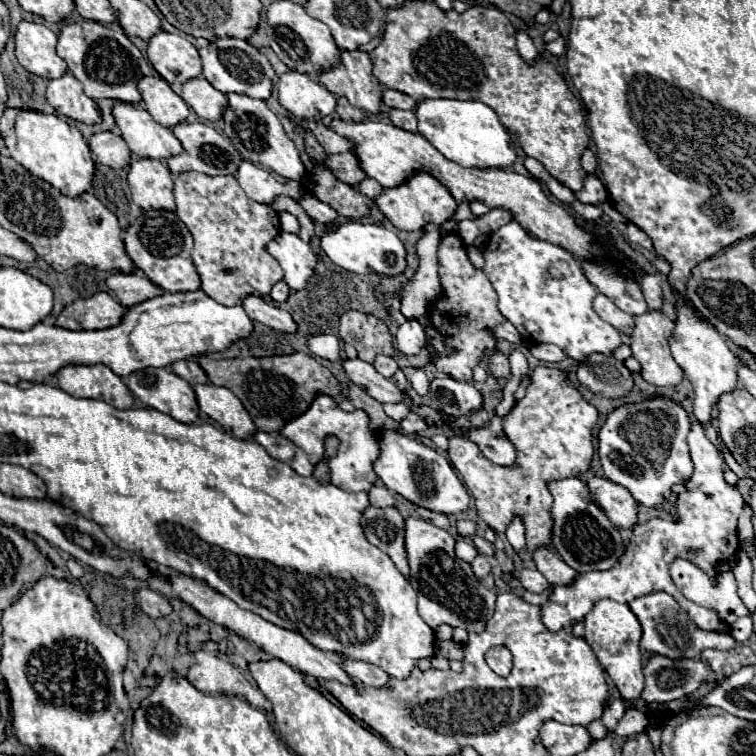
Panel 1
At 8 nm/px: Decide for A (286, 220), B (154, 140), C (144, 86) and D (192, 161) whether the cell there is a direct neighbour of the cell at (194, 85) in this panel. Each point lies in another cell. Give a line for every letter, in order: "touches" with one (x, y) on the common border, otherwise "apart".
A: apart
B: apart
C: touches (184, 101)
D: touches (206, 121)

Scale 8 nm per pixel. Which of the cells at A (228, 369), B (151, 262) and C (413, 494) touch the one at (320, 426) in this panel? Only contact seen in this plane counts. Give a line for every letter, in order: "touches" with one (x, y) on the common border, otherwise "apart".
A: touches (308, 408)
B: apart
C: touches (377, 456)

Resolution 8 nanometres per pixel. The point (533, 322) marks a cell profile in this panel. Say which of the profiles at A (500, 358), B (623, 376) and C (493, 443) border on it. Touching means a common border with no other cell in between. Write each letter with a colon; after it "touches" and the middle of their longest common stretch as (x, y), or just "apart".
A: apart
B: touches (594, 353)
C: apart

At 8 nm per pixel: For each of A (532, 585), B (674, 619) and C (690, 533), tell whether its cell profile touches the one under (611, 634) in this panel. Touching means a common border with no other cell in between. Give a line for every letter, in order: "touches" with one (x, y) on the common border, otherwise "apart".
A: apart
B: touches (640, 626)
C: touches (601, 600)

